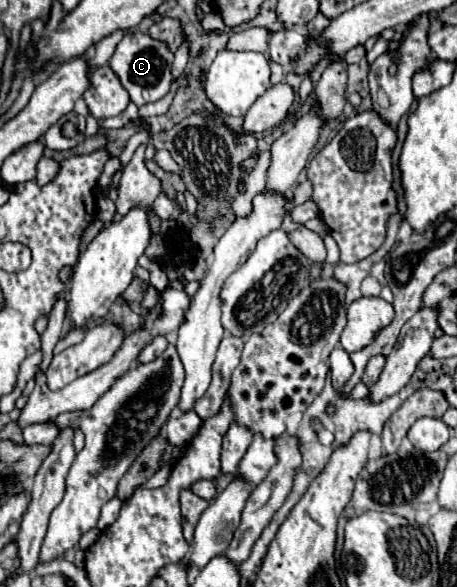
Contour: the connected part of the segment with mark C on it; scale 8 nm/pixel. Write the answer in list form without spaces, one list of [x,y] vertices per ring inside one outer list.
[[[127,32],[123,36],[123,40],[119,42],[109,64],[111,64],[113,72],[117,74],[117,78],[121,80],[123,88],[129,92],[131,102],[135,102],[137,106],[143,106],[147,102],[157,102],[169,92],[173,54],[169,52],[169,48],[163,42],[153,40],[149,34]]]

